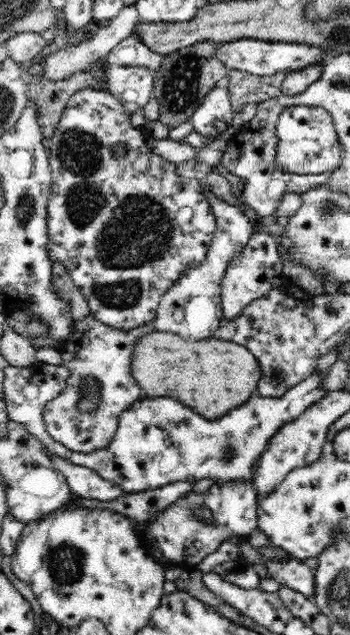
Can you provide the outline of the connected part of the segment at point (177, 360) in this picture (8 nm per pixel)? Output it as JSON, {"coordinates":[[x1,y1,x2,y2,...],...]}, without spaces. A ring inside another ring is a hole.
{"coordinates":[[152,331,150,334,136,342,130,366,134,379,140,380,145,398,176,396,190,408,196,408,196,413,214,419,244,404,250,392,258,390,261,368,254,353,244,345,226,340,190,342,168,332]]}

